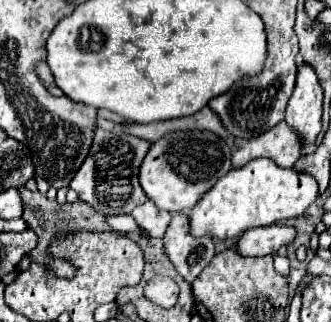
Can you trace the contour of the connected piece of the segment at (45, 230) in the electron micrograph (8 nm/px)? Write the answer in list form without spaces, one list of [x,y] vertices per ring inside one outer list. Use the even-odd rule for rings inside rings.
[[[20,186],[18,192],[20,192],[22,204],[24,204],[24,214],[22,214],[22,218],[26,220],[28,228],[32,228],[32,230],[38,234],[38,246],[30,252],[30,260],[34,260],[34,262],[44,262],[44,260],[46,260],[46,250],[48,250],[50,240],[54,238],[56,232],[76,232],[76,230],[102,232],[102,230],[108,230],[108,224],[106,224],[104,216],[98,214],[98,212],[94,212],[92,206],[88,206],[88,204],[82,202],[82,200],[66,202],[66,204],[60,206],[56,200],[48,200],[44,194],[40,194],[40,192],[30,192],[30,190],[26,190],[24,186]]]

